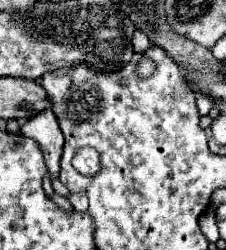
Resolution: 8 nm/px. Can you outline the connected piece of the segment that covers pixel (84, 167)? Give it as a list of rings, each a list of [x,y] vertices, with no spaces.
[[[83,147],[73,158],[73,167],[82,175],[92,176],[98,171],[98,153],[94,148]]]

